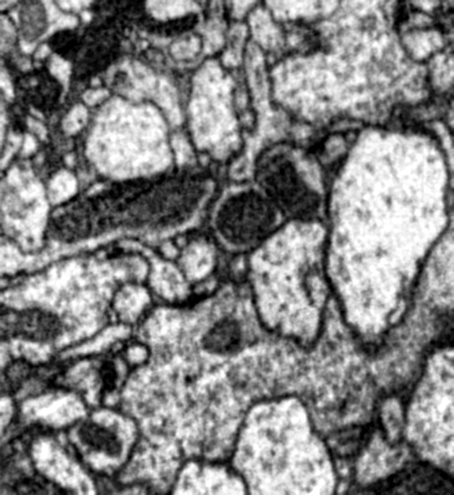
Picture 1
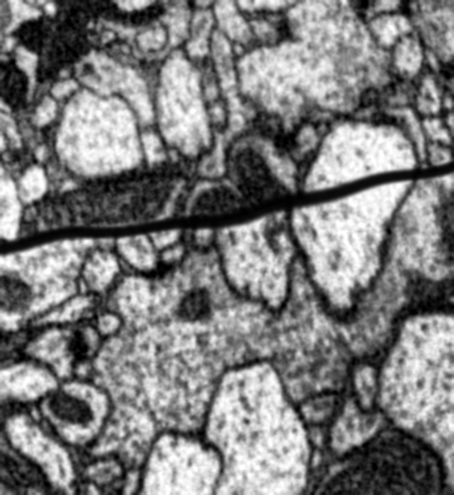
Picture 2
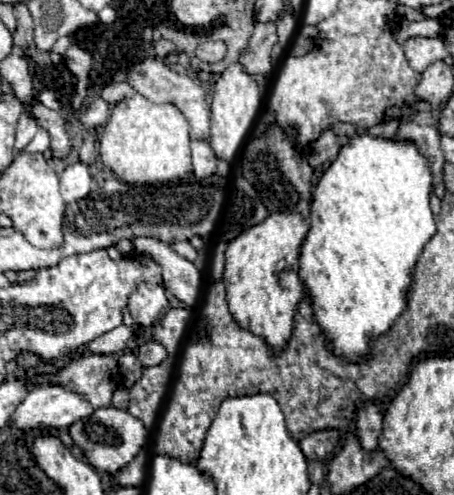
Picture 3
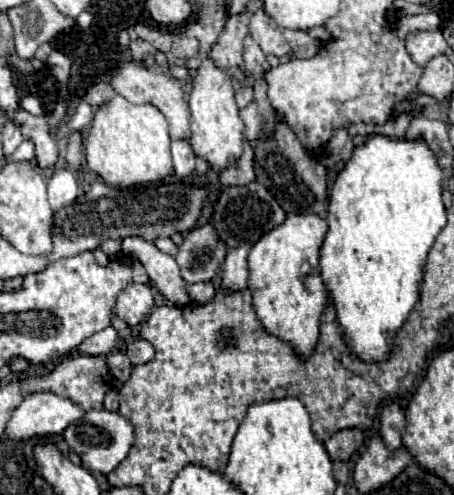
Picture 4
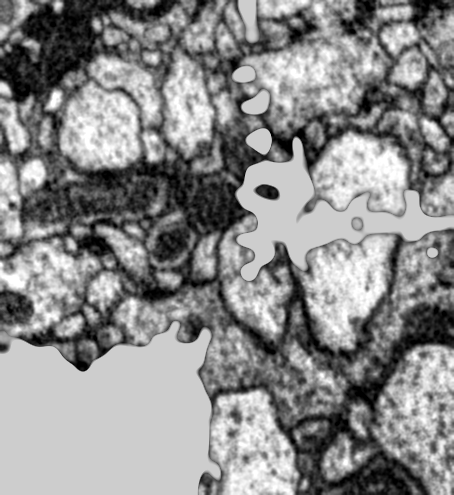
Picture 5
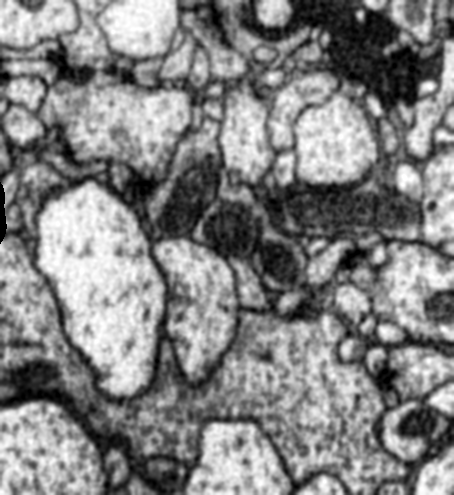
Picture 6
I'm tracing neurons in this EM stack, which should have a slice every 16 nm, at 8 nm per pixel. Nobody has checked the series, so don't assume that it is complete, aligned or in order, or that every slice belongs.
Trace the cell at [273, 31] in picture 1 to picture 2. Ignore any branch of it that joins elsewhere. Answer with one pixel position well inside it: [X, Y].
[235, 24]

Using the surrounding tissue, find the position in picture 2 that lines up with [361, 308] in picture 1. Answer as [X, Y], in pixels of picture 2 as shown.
[329, 268]

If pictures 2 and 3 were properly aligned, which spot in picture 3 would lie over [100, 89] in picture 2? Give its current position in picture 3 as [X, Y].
[153, 95]

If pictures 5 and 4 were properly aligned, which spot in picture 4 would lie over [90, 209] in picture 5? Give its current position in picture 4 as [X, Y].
[120, 223]

